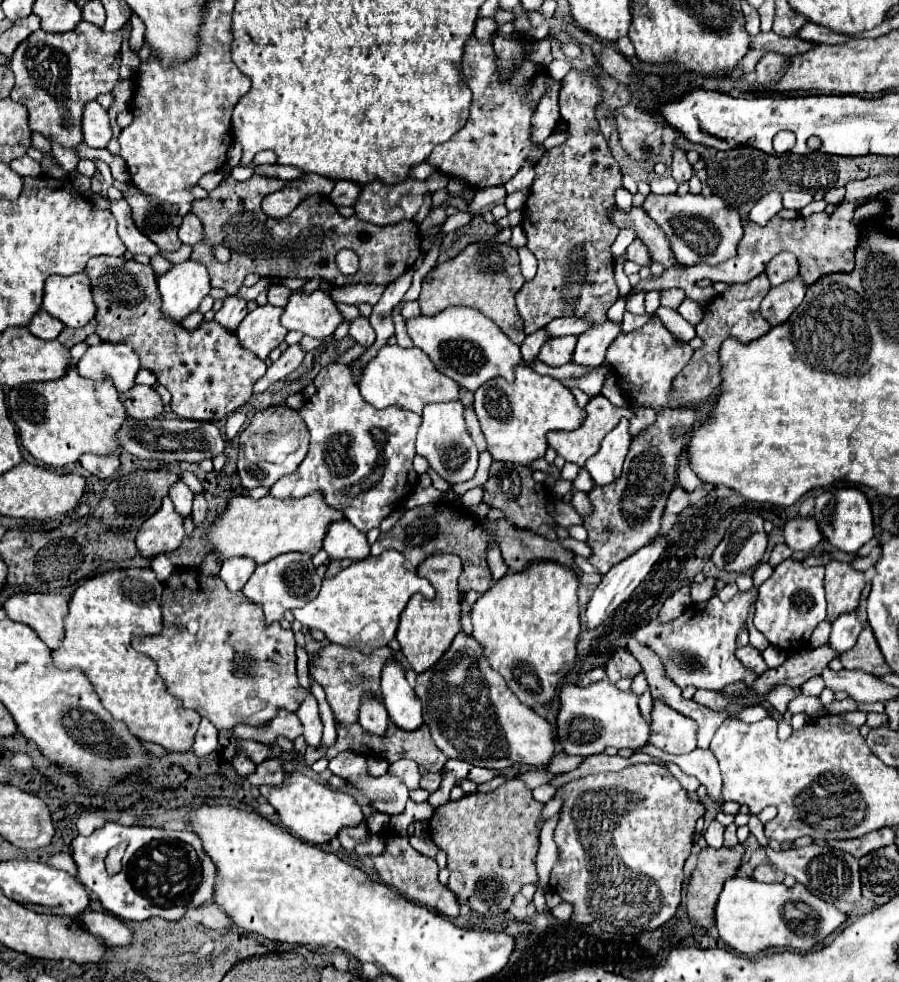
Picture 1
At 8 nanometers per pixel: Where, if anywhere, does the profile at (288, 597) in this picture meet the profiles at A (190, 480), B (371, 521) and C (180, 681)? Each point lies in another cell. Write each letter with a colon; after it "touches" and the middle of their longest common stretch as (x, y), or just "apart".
A: apart
B: apart
C: touches (259, 607)

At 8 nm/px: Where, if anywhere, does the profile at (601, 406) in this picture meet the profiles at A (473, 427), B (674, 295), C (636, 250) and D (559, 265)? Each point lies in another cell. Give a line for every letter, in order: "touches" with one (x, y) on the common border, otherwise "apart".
A: apart
B: apart
C: apart
D: apart

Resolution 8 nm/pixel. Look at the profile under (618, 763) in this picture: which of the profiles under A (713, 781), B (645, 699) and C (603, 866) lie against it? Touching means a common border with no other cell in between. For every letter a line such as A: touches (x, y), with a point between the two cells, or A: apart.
A: touches (652, 756)
B: apart
C: touches (614, 771)

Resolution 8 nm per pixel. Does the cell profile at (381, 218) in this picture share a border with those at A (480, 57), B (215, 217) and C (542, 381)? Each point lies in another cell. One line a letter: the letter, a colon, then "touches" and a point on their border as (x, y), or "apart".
A: touches (442, 172)
B: touches (381, 224)
C: apart

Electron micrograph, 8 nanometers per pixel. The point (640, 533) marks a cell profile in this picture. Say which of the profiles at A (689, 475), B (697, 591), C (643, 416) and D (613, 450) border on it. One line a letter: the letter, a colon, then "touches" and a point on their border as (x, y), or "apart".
A: touches (677, 463)
B: apart
C: touches (646, 427)
D: touches (621, 470)

